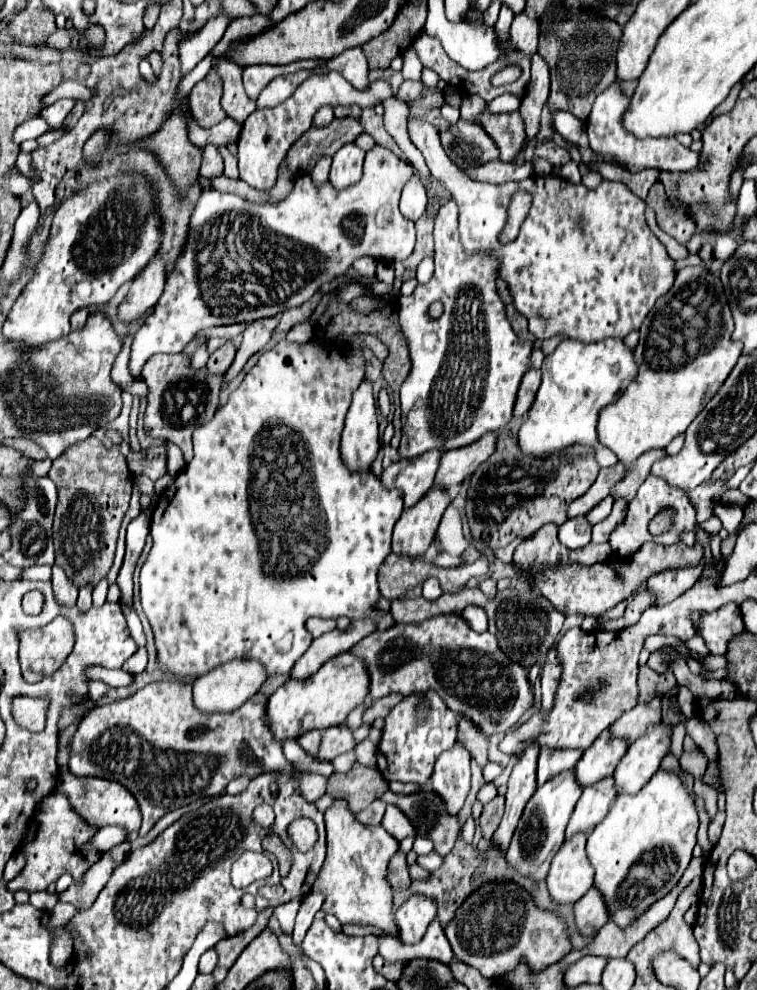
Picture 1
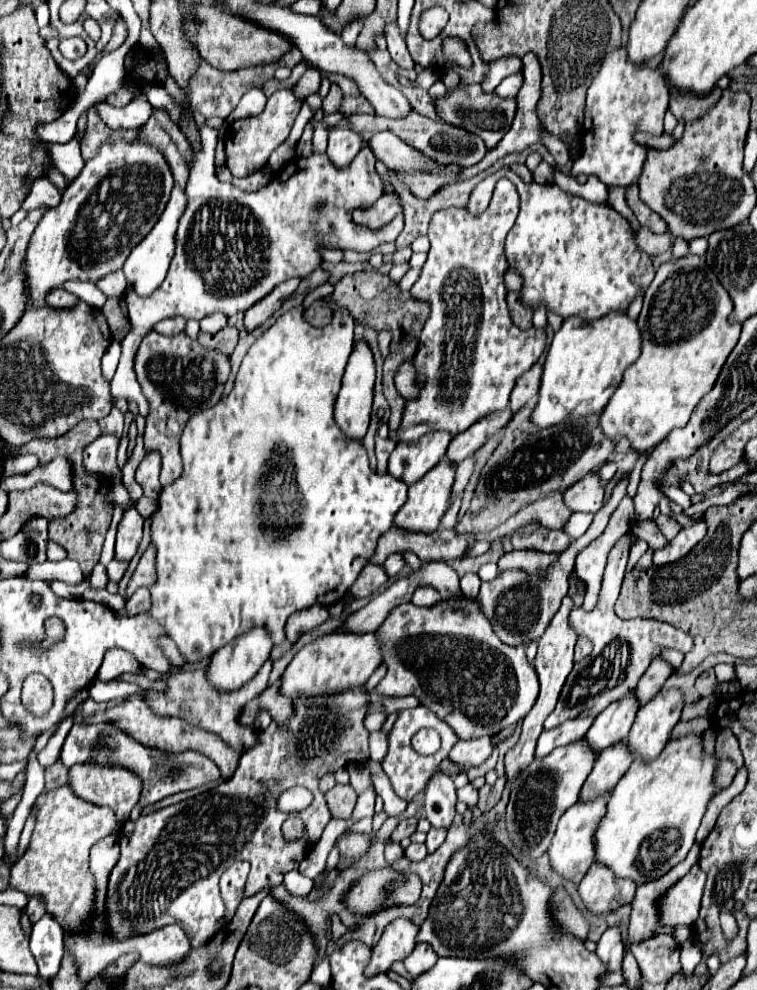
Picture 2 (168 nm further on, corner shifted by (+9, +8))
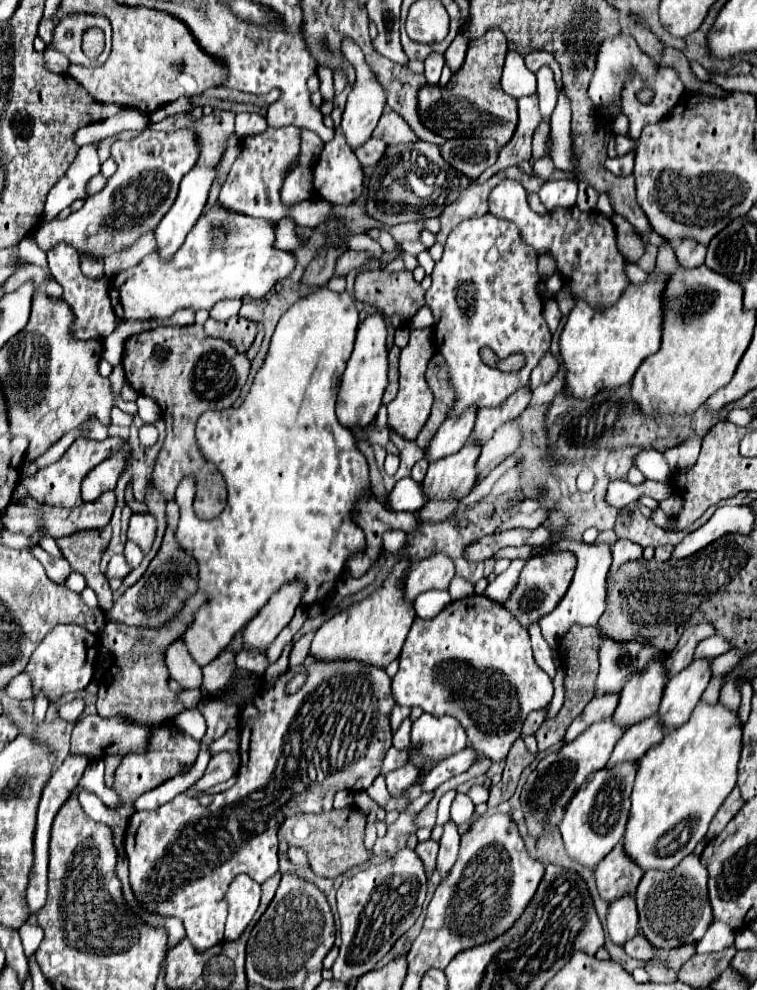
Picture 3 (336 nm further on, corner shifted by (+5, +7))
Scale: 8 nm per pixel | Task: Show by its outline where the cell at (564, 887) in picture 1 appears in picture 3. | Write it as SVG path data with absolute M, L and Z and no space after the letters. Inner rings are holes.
M622 761L610 767L606 765L600 771L588 775L584 785L570 799L566 815L560 821L560 833L568 855L578 863L596 867L614 849L614 845L622 841L630 813L630 793L634 787L636 769L638 761Z

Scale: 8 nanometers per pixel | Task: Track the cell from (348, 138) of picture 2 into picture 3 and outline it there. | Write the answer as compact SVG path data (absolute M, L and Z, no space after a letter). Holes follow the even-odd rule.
M344 39L344 55L348 61L352 61L354 69L356 69L356 83L348 95L348 101L346 101L346 109L344 109L344 115L342 115L342 123L340 127L344 129L344 135L348 139L348 145L352 149L360 147L362 143L366 143L370 137L372 137L372 131L376 129L378 125L378 119L380 115L384 113L384 105L386 105L386 91L384 87L378 83L374 71L364 63L364 55L362 51L358 49L356 43L352 43L352 39Z

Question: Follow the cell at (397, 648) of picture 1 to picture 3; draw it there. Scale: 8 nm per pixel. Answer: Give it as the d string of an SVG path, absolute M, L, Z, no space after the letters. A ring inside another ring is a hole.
M472 595L460 601L452 601L436 619L416 617L406 643L400 653L400 669L392 679L392 695L396 705L422 707L424 713L434 717L456 717L466 729L472 747L490 757L492 763L506 759L510 747L520 739L524 719L530 711L538 711L552 701L552 679L536 665L532 657L528 631L504 609L500 603L490 601L484 595Z

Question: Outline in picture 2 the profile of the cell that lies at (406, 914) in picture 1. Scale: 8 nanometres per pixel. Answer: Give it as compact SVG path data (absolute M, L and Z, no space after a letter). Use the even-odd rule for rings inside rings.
M396 918L394 922L390 922L384 928L380 942L372 950L372 962L368 964L368 972L370 974L386 972L390 970L392 962L402 960L404 954L408 954L408 950L412 950L412 946L416 944L418 930L420 926L416 926L408 918Z

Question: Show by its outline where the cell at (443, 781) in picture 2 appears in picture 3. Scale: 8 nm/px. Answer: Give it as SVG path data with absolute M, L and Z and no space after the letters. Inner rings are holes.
M448 821L444 825L444 837L440 841L440 853L438 853L438 861L436 861L436 869L440 873L440 879L444 879L452 865L456 863L456 855L458 855L458 843L460 843L460 835L458 829L452 821Z

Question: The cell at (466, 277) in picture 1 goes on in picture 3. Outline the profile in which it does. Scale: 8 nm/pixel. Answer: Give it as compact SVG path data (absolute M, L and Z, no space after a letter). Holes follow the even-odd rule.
M494 215L468 219L448 235L444 255L436 263L432 273L432 287L426 291L426 305L432 309L436 319L436 349L440 351L440 355L444 355L448 363L450 383L456 391L456 403L448 415L458 415L458 411L473 404L479 408L499 406L504 399L508 399L508 395L528 385L532 369L550 349L550 329L542 317L542 299L538 295L540 275L536 269L536 261L538 255L530 245L522 241L520 229L512 221L498 219ZM480 347L494 349L498 357L508 357L510 353L524 353L526 365L516 373L502 373L498 369L490 369L482 363L478 355Z

